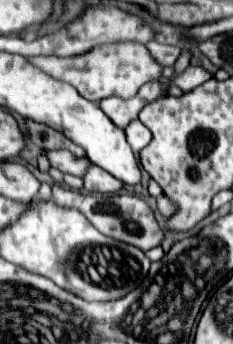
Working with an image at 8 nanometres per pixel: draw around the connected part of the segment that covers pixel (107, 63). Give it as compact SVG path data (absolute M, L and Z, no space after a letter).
M108 44L100 46L88 54L82 56L72 56L72 58L56 58L56 56L34 56L30 58L30 64L36 64L44 74L72 84L80 96L84 96L90 102L100 102L102 98L108 96L120 96L120 98L130 98L134 92L152 80L160 78L162 66L148 54L144 44Z

